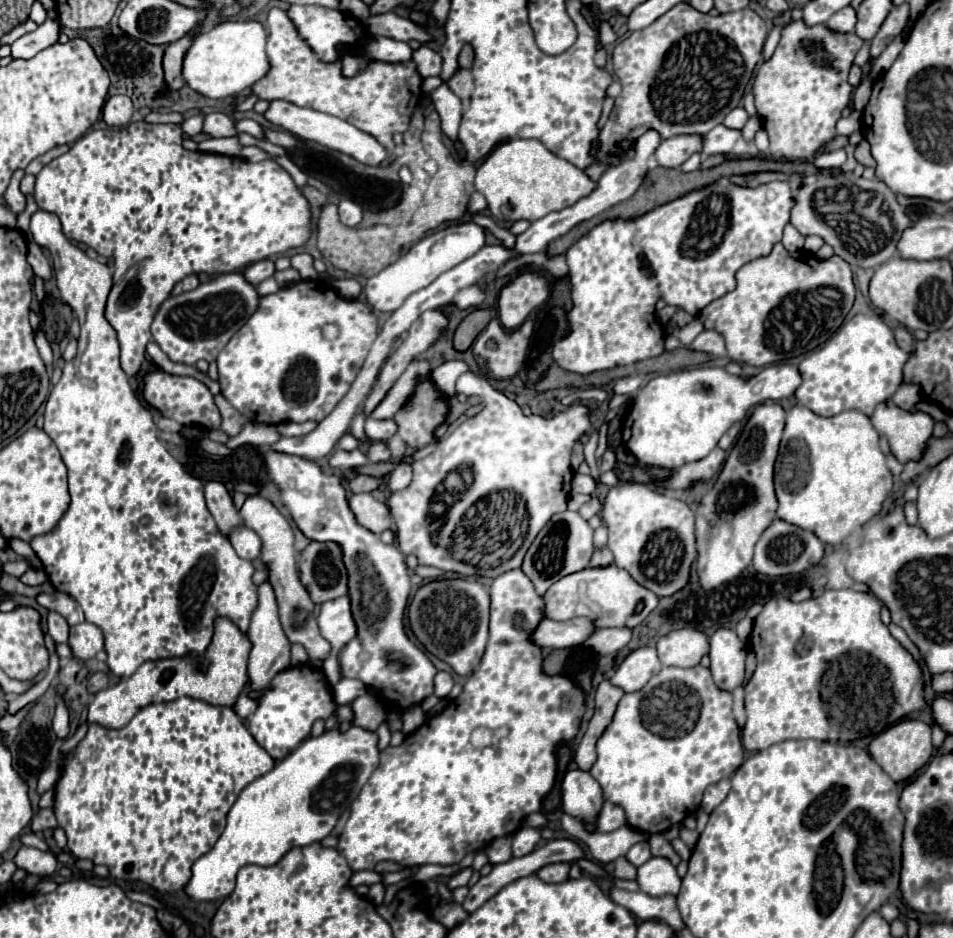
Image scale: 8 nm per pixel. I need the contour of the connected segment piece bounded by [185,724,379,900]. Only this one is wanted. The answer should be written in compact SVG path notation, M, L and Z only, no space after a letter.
M351 724L349 730L341 730L335 726L333 730L325 730L321 736L305 738L287 758L283 758L271 772L259 776L251 782L237 798L227 816L227 826L217 844L201 856L191 872L191 880L185 886L185 892L193 900L221 900L231 894L235 888L235 876L245 864L271 866L281 860L285 852L295 846L307 846L313 842L321 842L335 828L341 812L351 806L351 802L359 796L365 782L371 778L375 768L379 766L379 736L373 730L365 730L361 726Z

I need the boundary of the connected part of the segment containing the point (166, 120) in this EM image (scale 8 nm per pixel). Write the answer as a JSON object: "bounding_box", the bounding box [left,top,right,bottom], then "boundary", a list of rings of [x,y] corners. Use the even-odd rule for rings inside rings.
{"bounding_box":[145,112,183,124],"boundary":[[[153,112],[145,120],[155,122],[155,124],[183,124],[183,114],[179,114],[179,112],[169,112],[169,114]]]}

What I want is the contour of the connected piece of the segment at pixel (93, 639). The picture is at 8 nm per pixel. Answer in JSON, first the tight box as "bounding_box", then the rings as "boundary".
{"bounding_box":[69,622,105,660],"boundary":[[[83,622],[83,624],[71,626],[69,646],[77,658],[89,660],[89,658],[95,658],[95,654],[105,648],[105,636],[101,628],[97,628],[95,624]]]}

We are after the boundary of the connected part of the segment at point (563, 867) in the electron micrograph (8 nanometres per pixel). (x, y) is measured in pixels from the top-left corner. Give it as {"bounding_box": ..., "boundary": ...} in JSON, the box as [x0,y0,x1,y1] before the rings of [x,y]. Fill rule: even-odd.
{"bounding_box":[537,862,569,882],"boundary":[[[559,862],[559,864],[547,864],[543,866],[537,876],[543,880],[543,882],[563,882],[567,880],[567,874],[569,874],[569,866],[567,862]]]}

